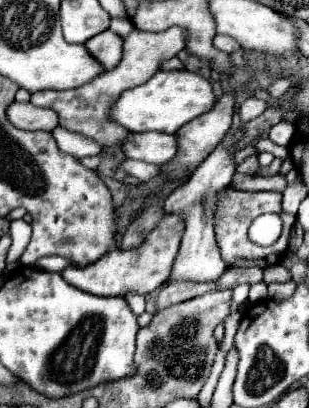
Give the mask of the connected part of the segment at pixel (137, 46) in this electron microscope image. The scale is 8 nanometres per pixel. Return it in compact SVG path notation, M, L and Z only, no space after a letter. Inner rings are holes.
M169 28L161 34L149 34L149 32L141 32L141 30L133 30L129 34L129 38L125 38L125 48L123 48L123 60L117 64L117 68L103 72L101 76L93 78L91 82L87 82L81 88L73 88L73 90L45 90L45 92L35 92L31 96L31 104L35 106L43 106L43 108L53 108L59 114L59 126L77 134L83 134L91 140L95 140L103 152L109 152L113 156L113 148L121 148L127 138L129 138L129 130L125 130L123 126L117 126L115 122L109 122L107 112L109 106L113 104L113 98L117 98L123 90L129 90L133 86L139 86L141 82L147 82L147 78L151 78L157 70L159 64L167 58L173 58L179 50L183 50L185 46L185 30L181 28Z

